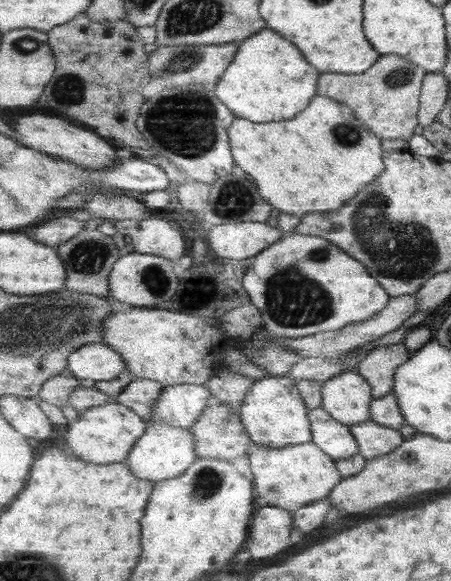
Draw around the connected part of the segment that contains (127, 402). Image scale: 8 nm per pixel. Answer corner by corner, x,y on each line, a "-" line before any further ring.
134,378
115,398
116,402
134,410
143,420
152,422
154,404
166,387
150,378

